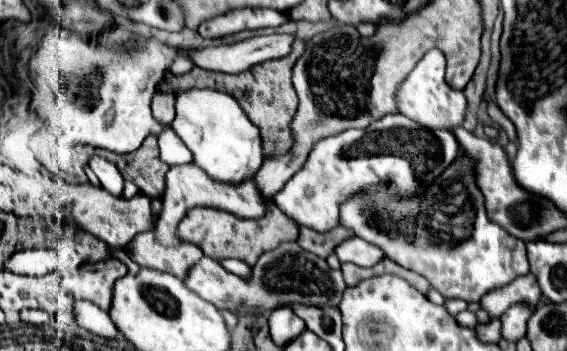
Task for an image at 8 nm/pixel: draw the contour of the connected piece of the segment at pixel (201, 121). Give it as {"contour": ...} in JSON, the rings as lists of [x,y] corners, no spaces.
{"contour":[[[191,88],[175,96],[175,110],[177,114],[171,128],[193,152],[193,162],[203,168],[207,176],[223,184],[239,184],[255,178],[263,164],[263,140],[259,128],[229,94]]]}

